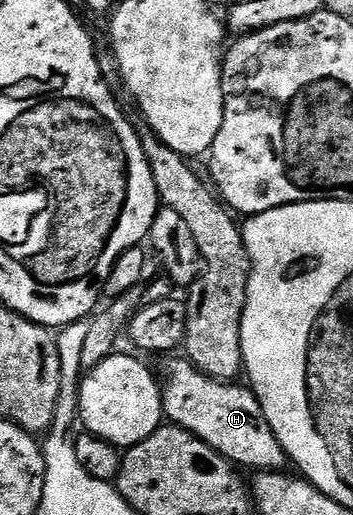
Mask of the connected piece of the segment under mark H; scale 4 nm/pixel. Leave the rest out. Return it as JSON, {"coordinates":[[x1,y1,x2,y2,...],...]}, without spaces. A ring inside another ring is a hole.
{"coordinates":[[188,358,173,359,165,367,165,379,163,375,163,386,161,389,161,405,163,415,166,420,174,427,187,429,195,437,199,437,211,449,215,449,230,463,238,468,254,467,254,472,271,471,280,472,284,463,287,463,287,456,284,449,279,445,263,409,259,405,257,396,253,394,248,386,233,387,232,382,212,379,207,377,202,371,194,367]]}

